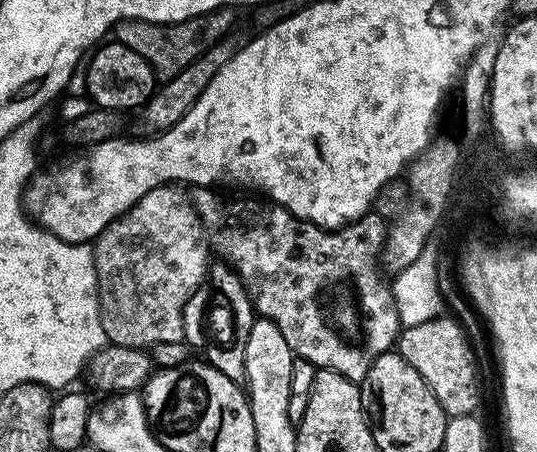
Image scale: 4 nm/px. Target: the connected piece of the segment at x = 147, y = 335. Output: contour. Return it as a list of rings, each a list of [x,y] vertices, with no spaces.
[[[170,184],[148,190],[148,194],[144,194],[136,206],[113,220],[93,241],[94,265],[98,275],[98,309],[104,334],[110,344],[150,350],[156,343],[182,340],[184,306],[194,291],[203,287],[208,276],[208,245],[194,201],[181,190],[181,187]]]

